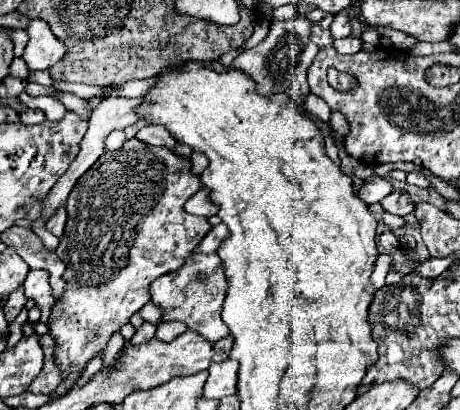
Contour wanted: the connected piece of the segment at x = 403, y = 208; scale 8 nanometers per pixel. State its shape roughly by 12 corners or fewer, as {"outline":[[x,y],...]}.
{"outline":[[390,193],[380,201],[384,211],[400,217],[414,211],[410,195]]}

